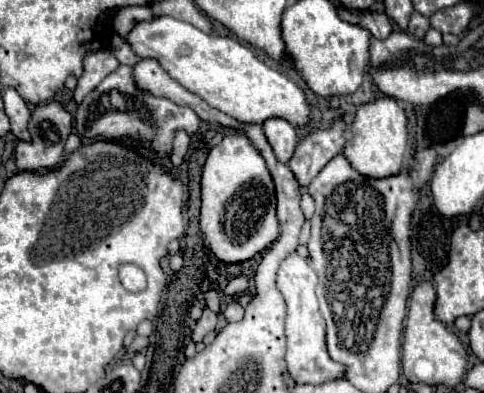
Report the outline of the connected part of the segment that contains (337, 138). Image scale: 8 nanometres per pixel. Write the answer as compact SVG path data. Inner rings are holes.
M336 120L332 126L324 130L310 132L298 146L294 156L288 162L288 168L296 174L296 180L302 188L306 188L312 178L336 156L344 150L344 122Z

